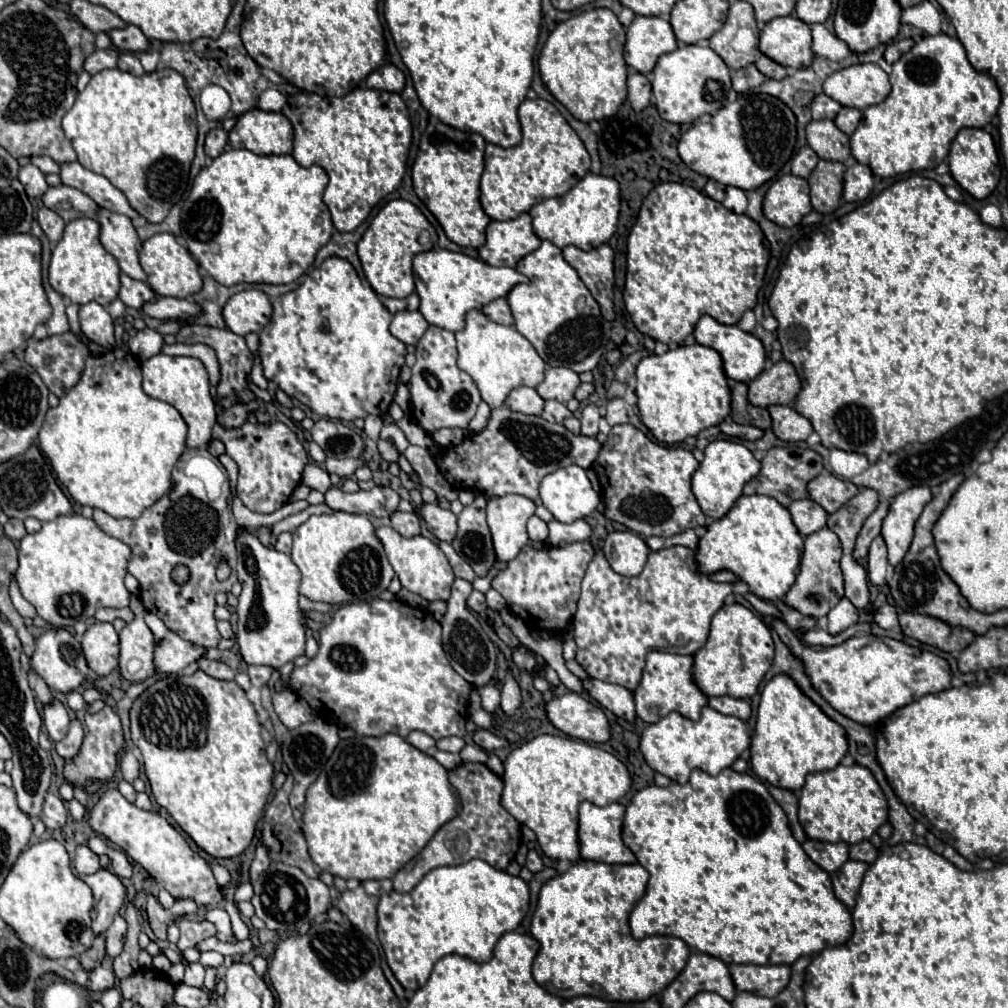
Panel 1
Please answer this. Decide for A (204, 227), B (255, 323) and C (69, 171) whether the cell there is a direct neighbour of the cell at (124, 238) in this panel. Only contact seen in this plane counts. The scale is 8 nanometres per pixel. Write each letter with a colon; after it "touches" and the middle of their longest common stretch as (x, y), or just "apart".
A: apart
B: apart
C: touches (116, 212)

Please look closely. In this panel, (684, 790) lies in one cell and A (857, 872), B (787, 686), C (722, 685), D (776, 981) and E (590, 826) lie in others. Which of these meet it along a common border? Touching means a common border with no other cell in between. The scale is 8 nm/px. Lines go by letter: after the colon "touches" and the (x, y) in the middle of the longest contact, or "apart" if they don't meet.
A: touches (835, 895)
B: touches (758, 777)
C: apart
D: touches (759, 964)
E: touches (622, 837)

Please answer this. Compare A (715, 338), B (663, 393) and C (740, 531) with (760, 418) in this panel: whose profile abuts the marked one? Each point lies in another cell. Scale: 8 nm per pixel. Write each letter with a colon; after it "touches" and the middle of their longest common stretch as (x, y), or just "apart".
A: touches (739, 381)
B: touches (731, 399)
C: apart

